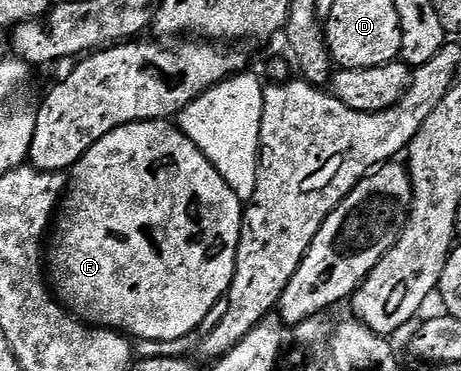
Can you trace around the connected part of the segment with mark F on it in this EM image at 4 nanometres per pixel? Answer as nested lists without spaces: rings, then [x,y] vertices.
[[[145,120],[135,124],[125,124],[112,134],[104,134],[96,146],[92,146],[75,162],[72,175],[60,200],[62,212],[57,217],[58,237],[54,240],[54,249],[48,252],[48,284],[59,304],[71,316],[95,327],[113,330],[119,334],[138,340],[182,340],[190,336],[198,327],[207,323],[210,311],[219,307],[220,301],[230,288],[238,235],[242,229],[243,201],[227,188],[218,171],[207,162],[196,145],[188,140],[170,120]]]

